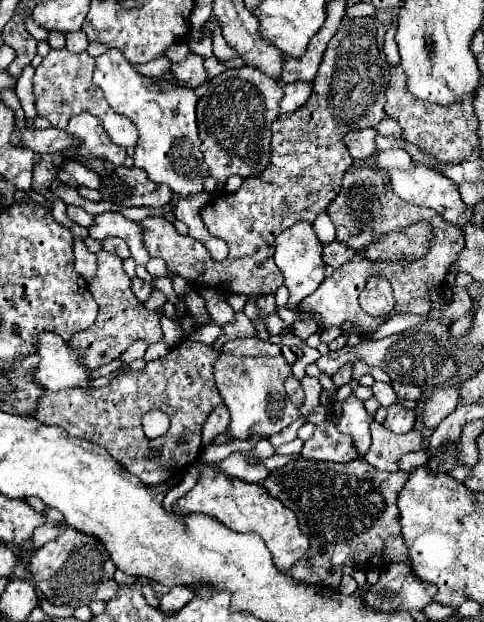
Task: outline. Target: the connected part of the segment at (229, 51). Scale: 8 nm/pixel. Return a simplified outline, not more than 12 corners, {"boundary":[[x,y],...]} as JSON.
{"boundary":[[221,28],[213,32],[213,54],[221,61],[238,57],[224,41]]}

